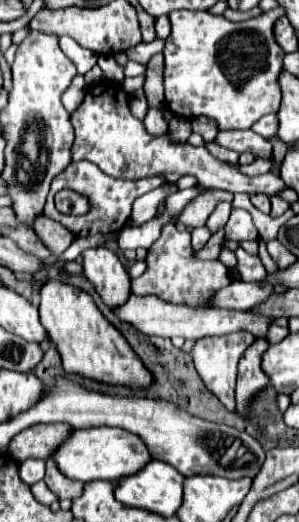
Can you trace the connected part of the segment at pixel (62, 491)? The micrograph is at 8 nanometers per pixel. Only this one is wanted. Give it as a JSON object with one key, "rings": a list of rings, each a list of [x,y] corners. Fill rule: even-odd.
{"rings":[[[49,459],[47,461],[47,473],[45,473],[45,479],[47,487],[59,497],[59,499],[77,499],[83,495],[83,487],[85,483],[83,481],[73,481],[69,477],[65,477],[55,465],[53,461]]]}

